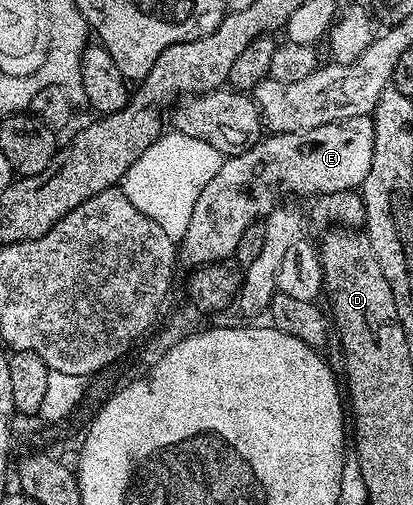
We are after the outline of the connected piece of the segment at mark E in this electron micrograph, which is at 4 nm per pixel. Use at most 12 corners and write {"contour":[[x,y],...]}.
{"contour":[[373,118],[273,133],[225,157],[179,242],[200,267],[297,197],[356,190]]}

